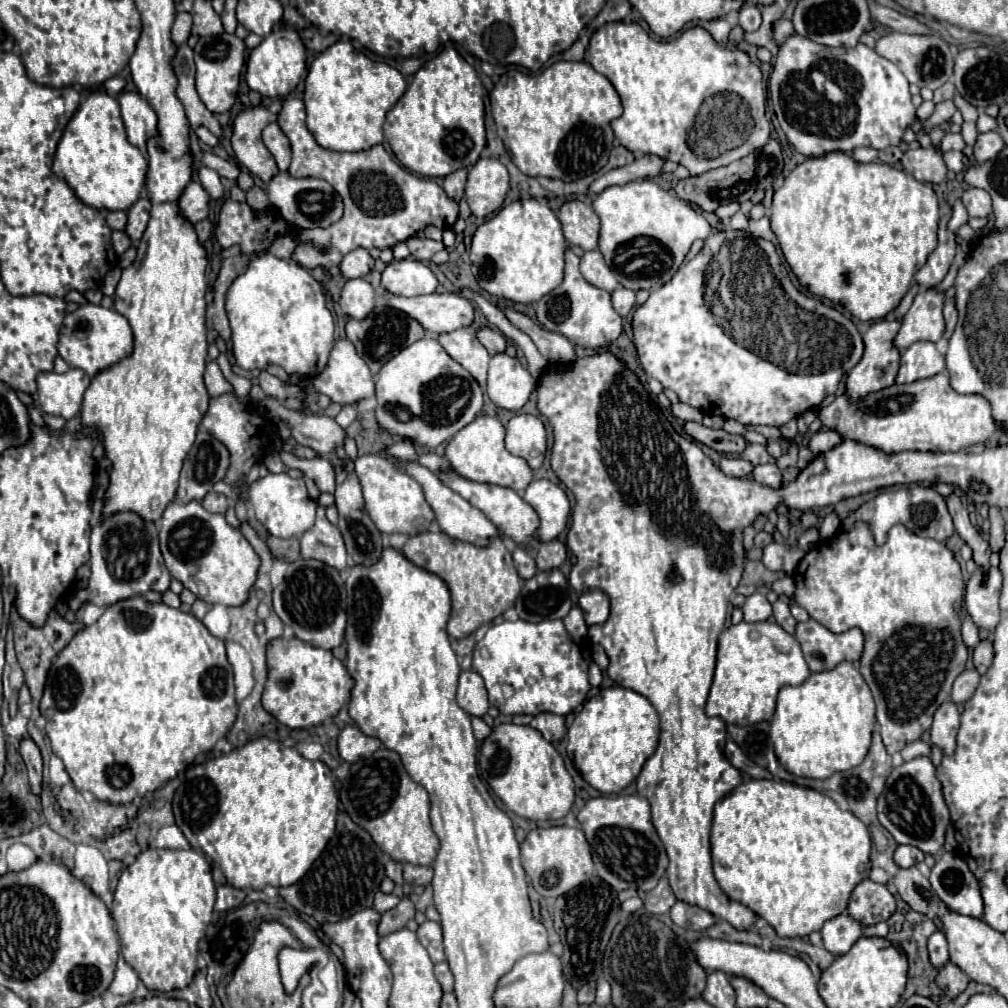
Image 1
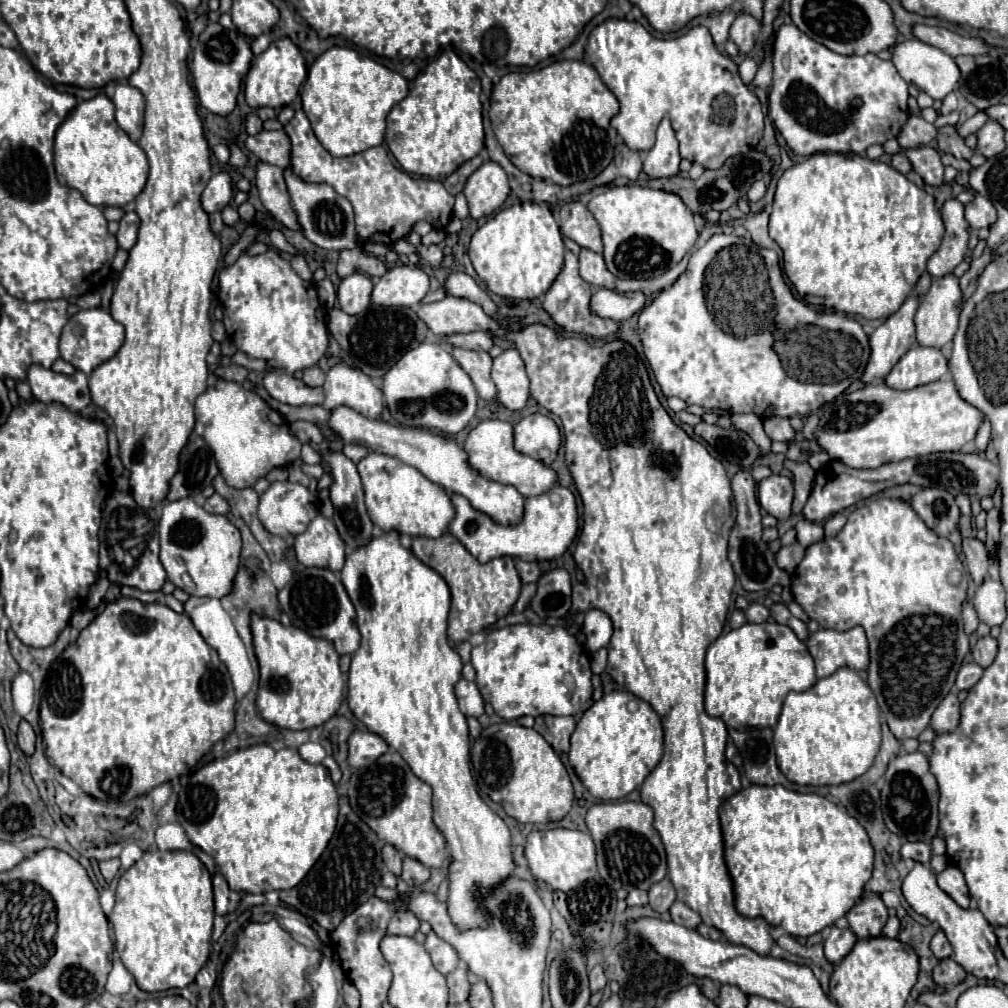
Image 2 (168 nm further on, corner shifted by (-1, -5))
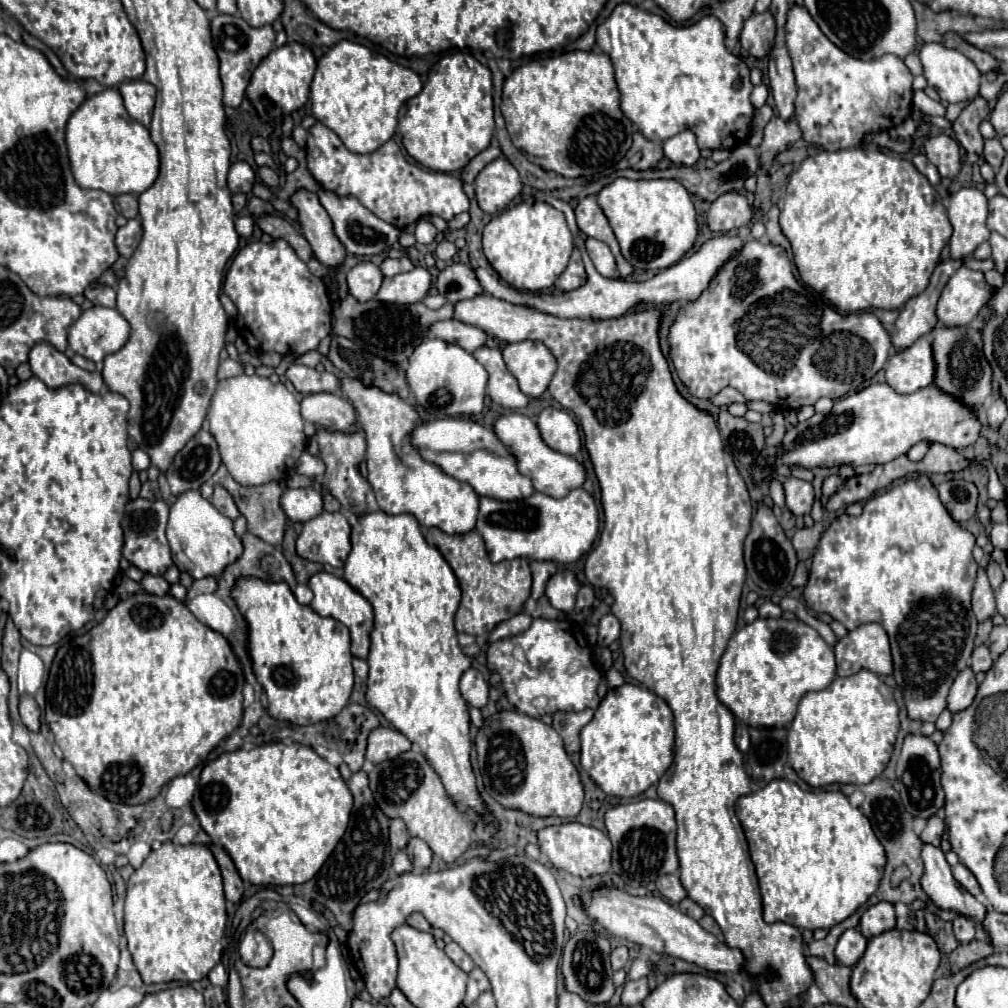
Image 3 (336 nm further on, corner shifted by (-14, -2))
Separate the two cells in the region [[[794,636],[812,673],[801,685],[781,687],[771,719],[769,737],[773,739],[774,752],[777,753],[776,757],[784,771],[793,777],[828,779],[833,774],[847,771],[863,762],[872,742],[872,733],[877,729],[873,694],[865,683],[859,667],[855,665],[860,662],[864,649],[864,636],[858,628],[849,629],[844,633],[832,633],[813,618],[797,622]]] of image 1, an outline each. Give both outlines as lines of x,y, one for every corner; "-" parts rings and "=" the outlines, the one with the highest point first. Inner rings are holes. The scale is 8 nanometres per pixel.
813,618
797,622
794,636
812,672
831,670
842,661
859,664
864,649
864,636
860,629
836,634
=
842,661
828,671
812,672
801,685
785,685
778,692
776,708
771,719
773,747
784,771
798,777
828,779
833,774
847,771
861,764
872,742
872,733
877,729
876,704
859,667

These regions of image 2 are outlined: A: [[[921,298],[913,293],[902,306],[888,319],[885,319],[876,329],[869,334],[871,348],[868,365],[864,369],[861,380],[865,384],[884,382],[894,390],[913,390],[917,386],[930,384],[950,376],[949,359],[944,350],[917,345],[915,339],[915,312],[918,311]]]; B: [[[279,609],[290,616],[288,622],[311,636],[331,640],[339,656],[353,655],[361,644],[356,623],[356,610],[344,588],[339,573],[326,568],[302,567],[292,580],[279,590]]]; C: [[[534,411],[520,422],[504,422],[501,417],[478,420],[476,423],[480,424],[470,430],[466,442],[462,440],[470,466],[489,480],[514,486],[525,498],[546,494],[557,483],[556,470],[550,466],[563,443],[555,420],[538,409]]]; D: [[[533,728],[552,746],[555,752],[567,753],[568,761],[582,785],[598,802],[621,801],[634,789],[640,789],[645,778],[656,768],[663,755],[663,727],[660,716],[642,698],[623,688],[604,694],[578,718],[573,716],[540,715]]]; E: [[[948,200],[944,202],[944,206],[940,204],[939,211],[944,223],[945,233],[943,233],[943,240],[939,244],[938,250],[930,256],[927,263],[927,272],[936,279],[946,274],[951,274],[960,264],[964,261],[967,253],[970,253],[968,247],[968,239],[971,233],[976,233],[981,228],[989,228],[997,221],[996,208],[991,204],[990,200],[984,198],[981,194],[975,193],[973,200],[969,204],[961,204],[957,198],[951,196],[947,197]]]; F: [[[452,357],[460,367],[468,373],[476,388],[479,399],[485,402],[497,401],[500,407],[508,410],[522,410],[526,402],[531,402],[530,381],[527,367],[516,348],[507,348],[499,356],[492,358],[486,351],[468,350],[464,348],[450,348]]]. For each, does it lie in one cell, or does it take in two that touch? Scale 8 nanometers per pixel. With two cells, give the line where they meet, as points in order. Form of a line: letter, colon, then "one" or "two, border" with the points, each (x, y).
A: two, border (915, 343), (889, 370), (884, 381)
B: one
C: two, border (514, 422), (514, 446), (520, 452), (539, 459), (549, 467)
D: two, border (578, 718), (569, 740), (567, 753)
E: two, border (965, 205), (964, 217), (972, 232)
F: two, border (493, 358), (490, 376), (497, 390), (497, 400)

